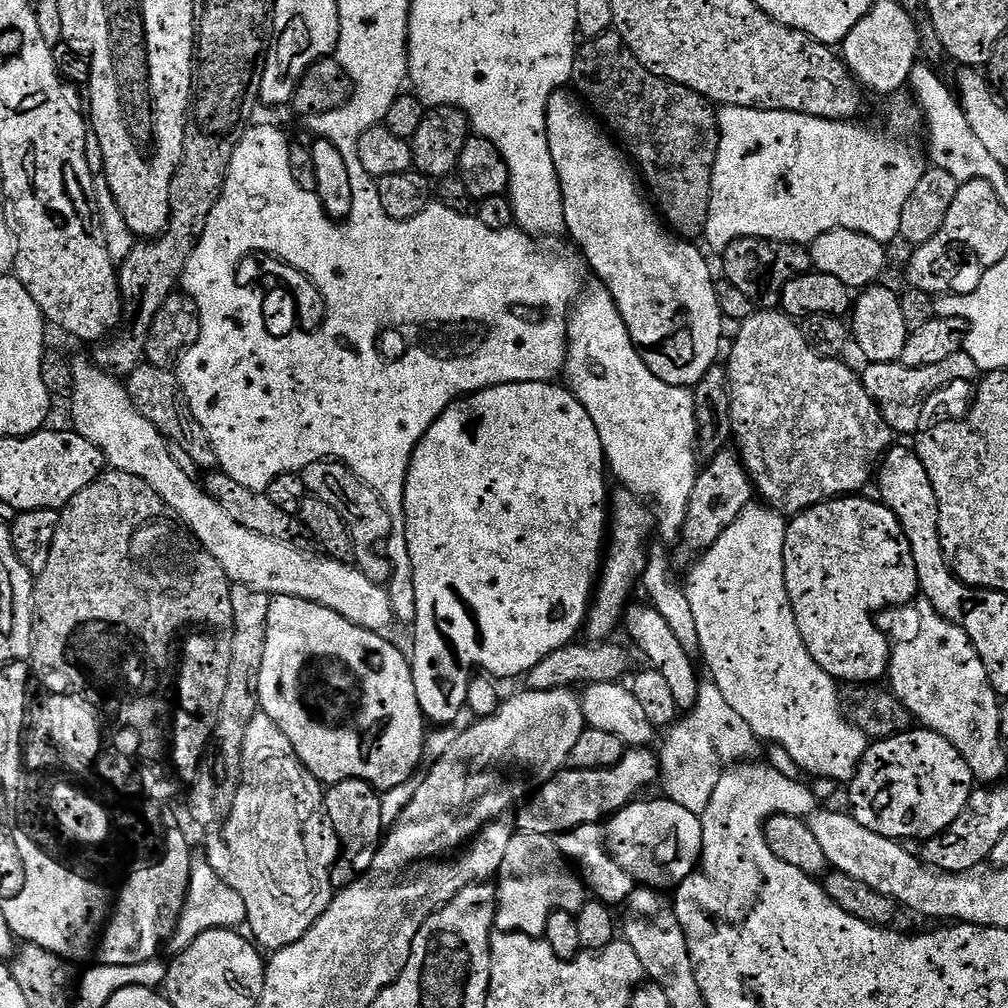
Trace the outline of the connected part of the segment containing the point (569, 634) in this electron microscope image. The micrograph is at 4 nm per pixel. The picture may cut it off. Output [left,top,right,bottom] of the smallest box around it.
[404,382,610,726]

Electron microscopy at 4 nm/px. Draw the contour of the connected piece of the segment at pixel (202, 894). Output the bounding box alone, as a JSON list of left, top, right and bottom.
[166,851,247,957]

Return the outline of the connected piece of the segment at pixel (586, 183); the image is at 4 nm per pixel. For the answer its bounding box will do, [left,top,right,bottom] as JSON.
[546,90,726,389]

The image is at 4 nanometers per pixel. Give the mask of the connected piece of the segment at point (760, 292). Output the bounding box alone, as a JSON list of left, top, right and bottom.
[722,236,813,310]

